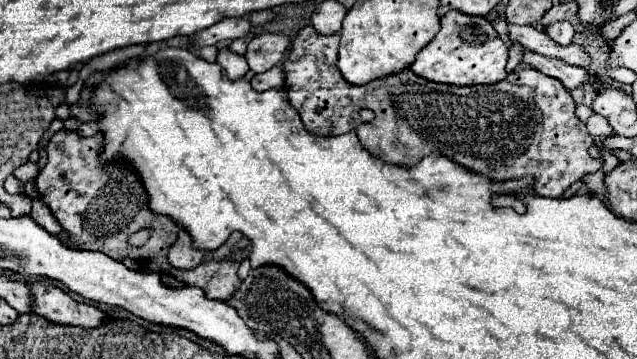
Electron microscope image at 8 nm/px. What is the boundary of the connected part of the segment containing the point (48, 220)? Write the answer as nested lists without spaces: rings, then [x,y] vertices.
[[[39,198],[34,199],[30,215],[36,223],[40,224],[47,232],[56,237],[63,230],[59,222],[50,212],[50,209]]]

